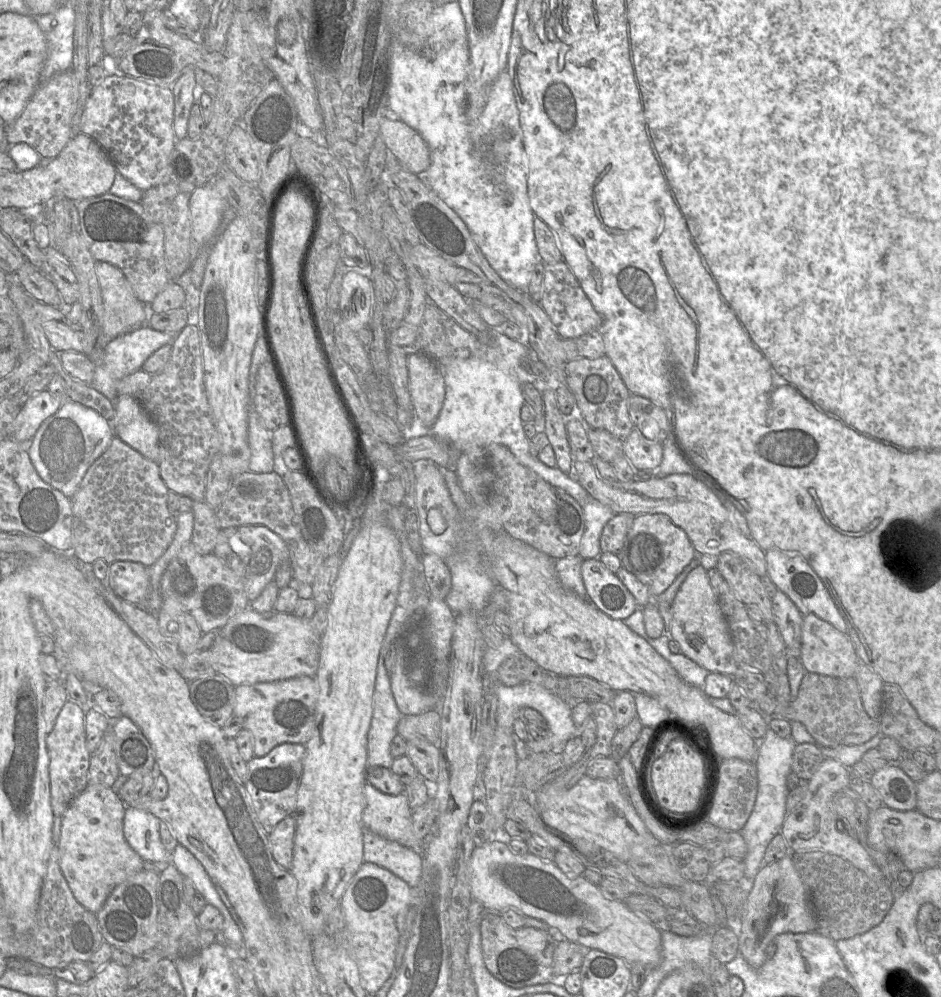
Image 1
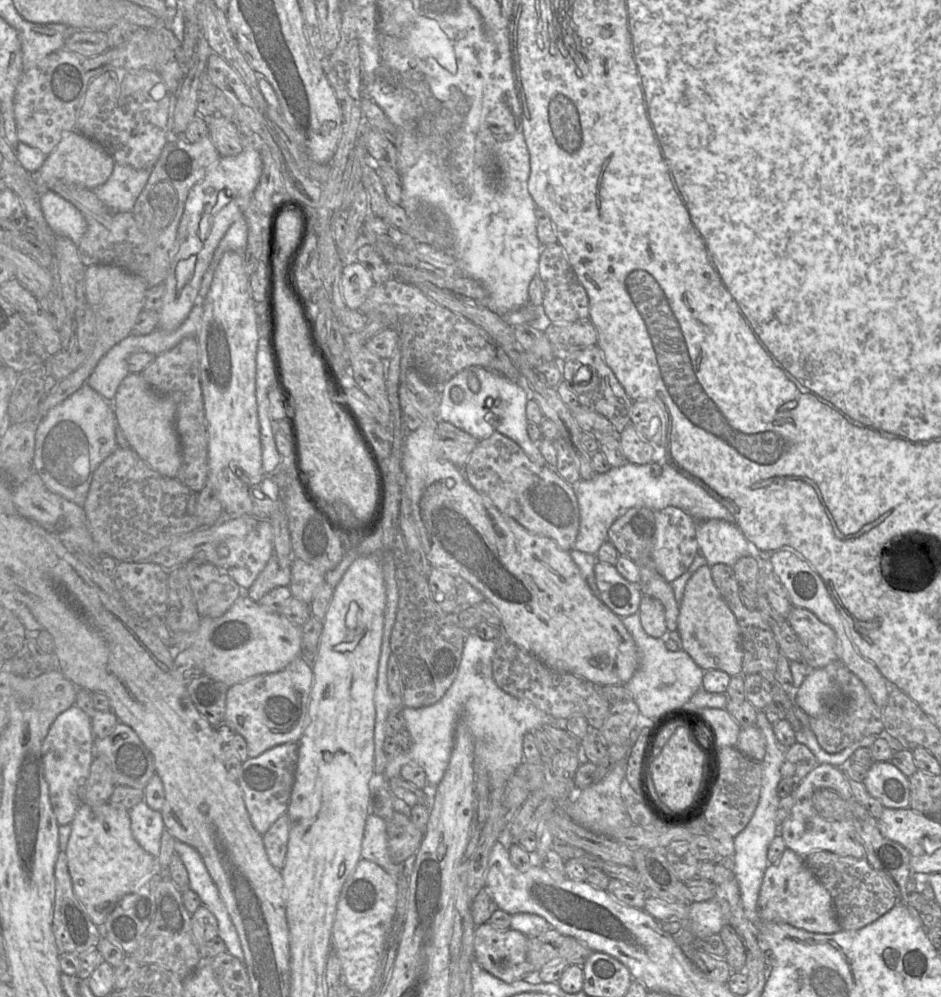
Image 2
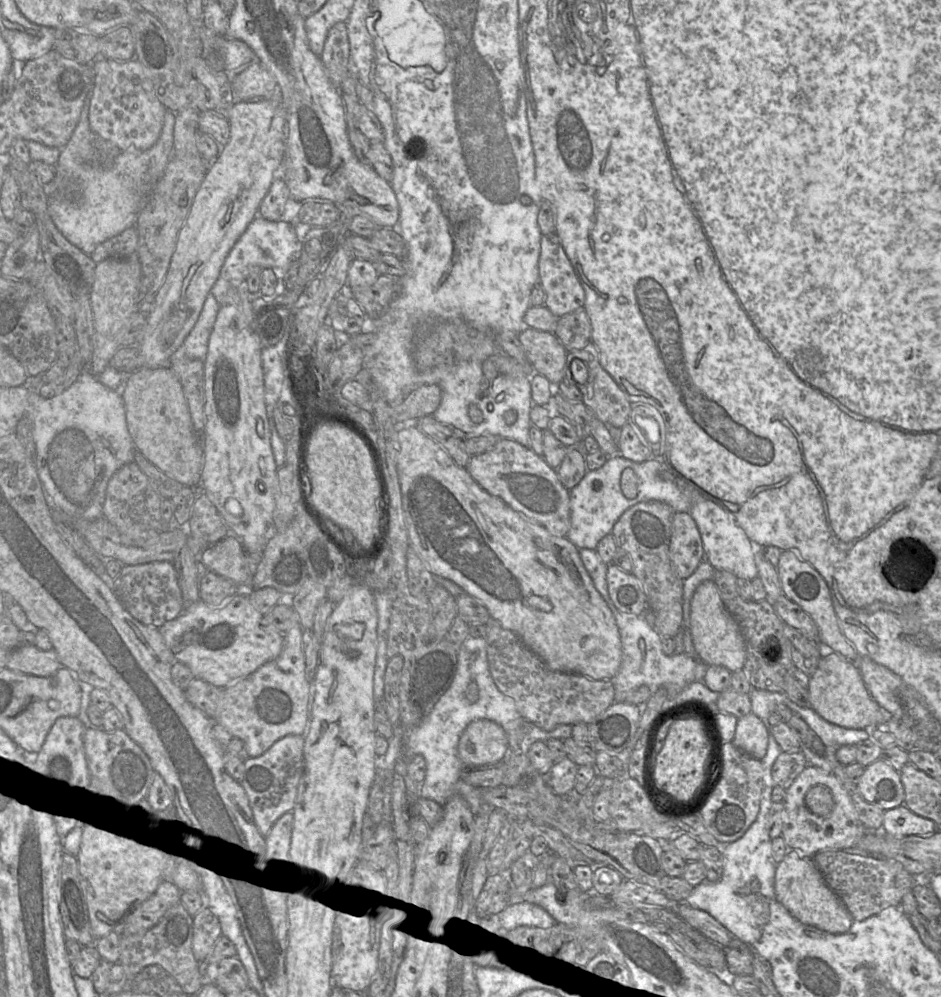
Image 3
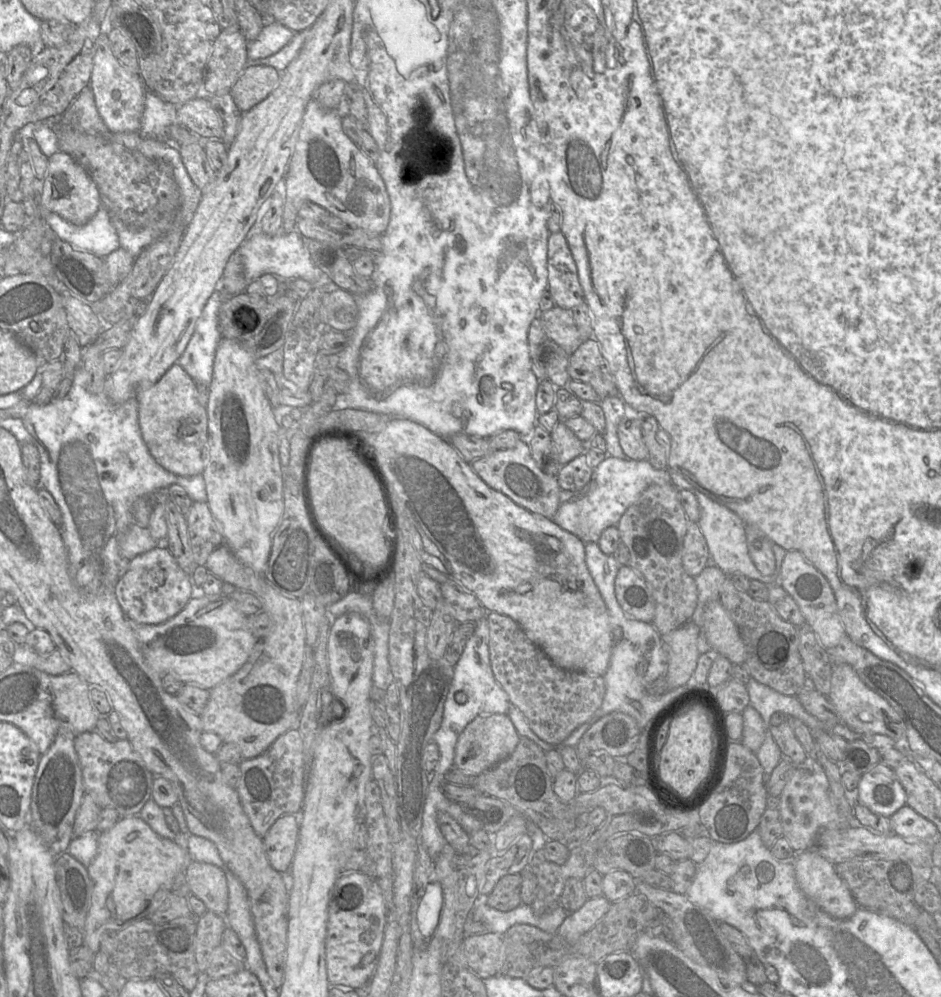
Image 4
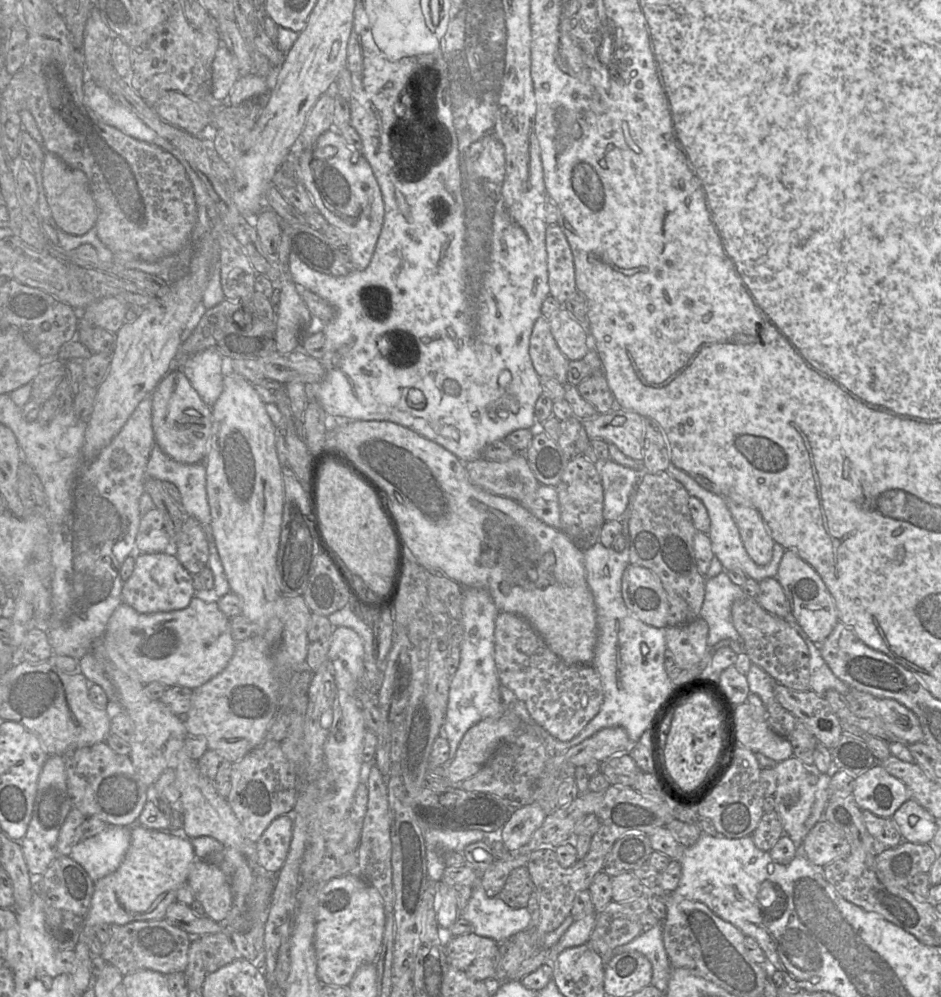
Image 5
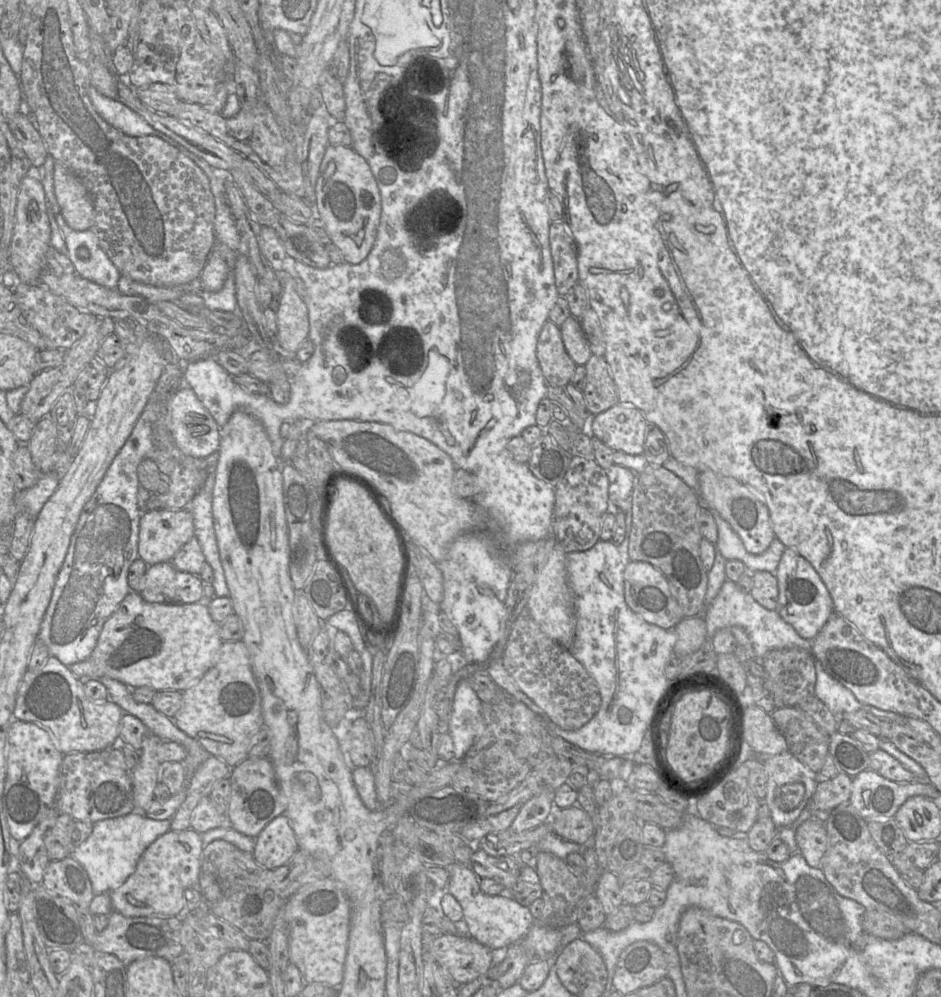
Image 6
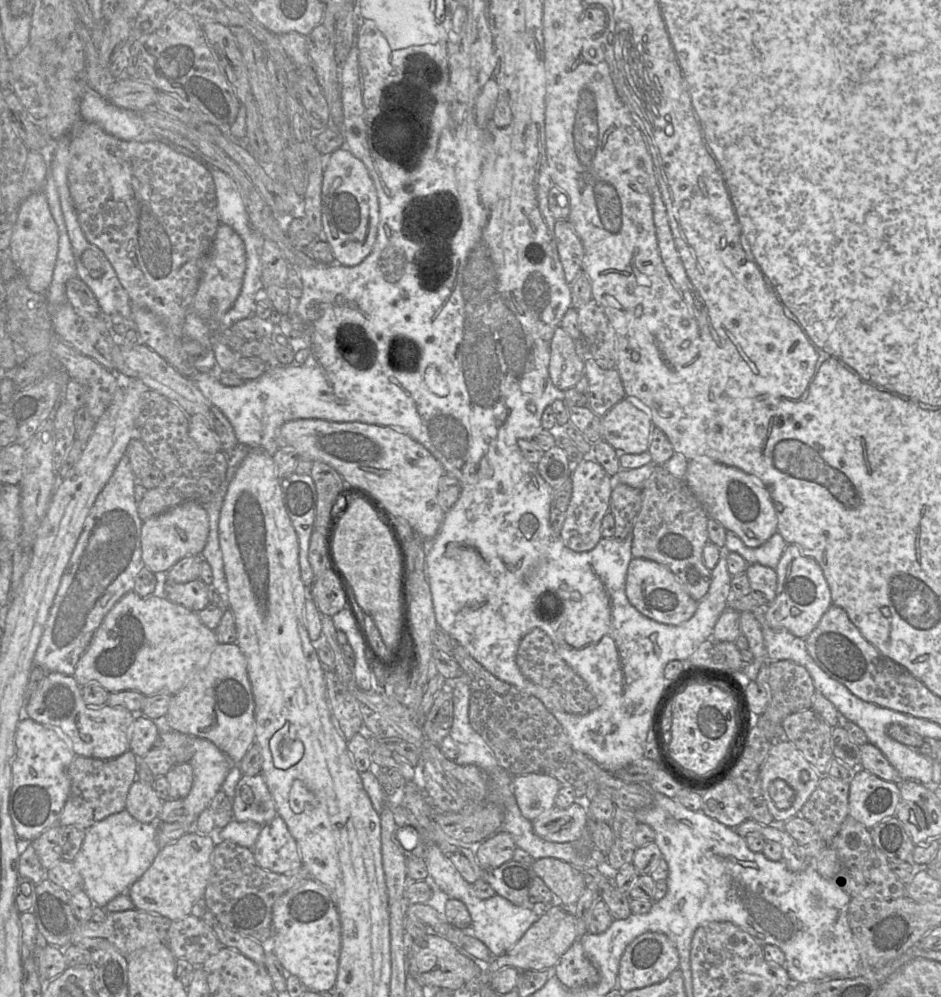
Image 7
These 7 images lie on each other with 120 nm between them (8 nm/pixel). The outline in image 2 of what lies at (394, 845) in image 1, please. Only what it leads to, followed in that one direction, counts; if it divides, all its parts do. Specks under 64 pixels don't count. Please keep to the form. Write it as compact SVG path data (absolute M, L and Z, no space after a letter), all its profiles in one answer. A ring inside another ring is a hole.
M369 812L363 833L361 858L370 860L393 877L402 873L402 864L396 864L390 857L385 820Z

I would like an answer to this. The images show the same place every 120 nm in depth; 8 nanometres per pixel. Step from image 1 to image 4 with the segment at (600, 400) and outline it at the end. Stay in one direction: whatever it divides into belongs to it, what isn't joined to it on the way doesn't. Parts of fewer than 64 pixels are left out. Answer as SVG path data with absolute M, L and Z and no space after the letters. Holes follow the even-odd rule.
M594 338L585 339L569 354L567 372L571 380L589 384L600 400L618 395L617 386Z

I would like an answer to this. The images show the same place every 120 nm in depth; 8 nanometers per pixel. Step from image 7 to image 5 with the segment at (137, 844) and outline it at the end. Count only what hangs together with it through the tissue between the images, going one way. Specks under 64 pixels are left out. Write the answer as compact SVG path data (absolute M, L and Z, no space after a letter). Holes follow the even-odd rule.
M108 825L101 833L81 840L70 853L94 882L120 866L131 841L130 827Z

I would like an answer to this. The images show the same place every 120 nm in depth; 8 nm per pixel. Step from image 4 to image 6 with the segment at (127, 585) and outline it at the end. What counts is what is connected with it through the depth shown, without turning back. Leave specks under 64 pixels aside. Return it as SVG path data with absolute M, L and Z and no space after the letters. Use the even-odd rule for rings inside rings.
M160 562L148 566L136 592L150 603L204 602L203 582L200 577L177 570L172 562Z

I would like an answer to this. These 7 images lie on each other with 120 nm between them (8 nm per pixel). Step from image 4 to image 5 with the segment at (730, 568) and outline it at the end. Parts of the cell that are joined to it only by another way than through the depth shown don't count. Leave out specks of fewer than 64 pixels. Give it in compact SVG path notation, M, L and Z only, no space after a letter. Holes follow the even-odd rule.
M670 463L666 472L679 481L686 488L690 496L698 497L705 505L710 517L710 529L707 534L711 540L711 549L713 554L720 560L724 569L723 571L740 569L749 578L753 578L757 582L760 582L765 578L776 577L780 561L786 551L782 545L775 542L771 561L765 566L757 565L749 557L743 545L738 527L729 509L729 501L699 484L690 474L680 469L673 463Z

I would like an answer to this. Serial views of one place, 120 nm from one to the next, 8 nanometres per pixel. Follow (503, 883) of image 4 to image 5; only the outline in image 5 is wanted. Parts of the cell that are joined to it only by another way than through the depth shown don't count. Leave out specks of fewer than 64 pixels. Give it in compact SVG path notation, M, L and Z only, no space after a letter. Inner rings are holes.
M528 868L514 869L508 876L498 897L513 909L526 908L531 894L535 891Z

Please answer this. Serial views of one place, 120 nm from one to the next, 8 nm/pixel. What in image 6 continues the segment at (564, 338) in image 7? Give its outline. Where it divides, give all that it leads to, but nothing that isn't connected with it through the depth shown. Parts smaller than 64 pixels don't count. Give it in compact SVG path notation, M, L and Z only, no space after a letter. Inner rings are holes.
M550 320L539 331L536 358L548 385L565 387L570 383L576 364L564 348L560 328Z

